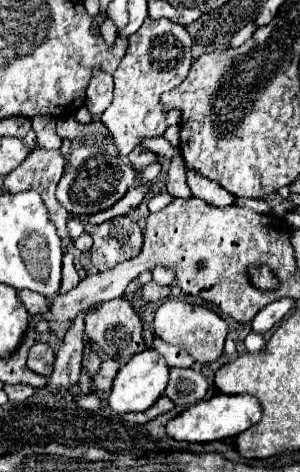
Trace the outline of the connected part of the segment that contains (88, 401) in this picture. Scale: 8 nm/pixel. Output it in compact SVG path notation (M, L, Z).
M88 394L88 396L74 396L74 400L76 400L76 404L82 404L82 408L86 408L86 410L98 410L100 406L102 406L102 398L98 396L98 394Z

